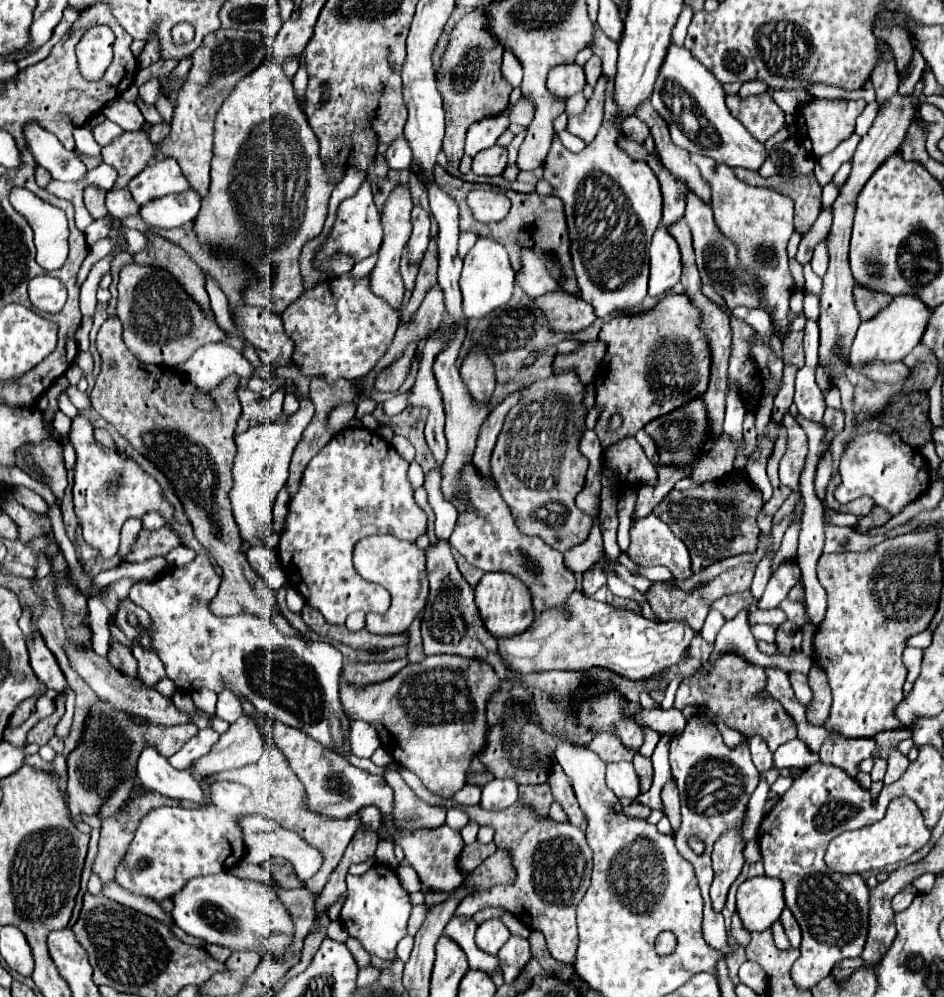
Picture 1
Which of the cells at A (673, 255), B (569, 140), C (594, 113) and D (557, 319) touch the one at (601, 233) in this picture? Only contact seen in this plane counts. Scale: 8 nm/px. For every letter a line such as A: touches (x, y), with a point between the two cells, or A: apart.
A: touches (649, 257)
B: touches (566, 147)
C: touches (597, 131)
D: touches (588, 302)

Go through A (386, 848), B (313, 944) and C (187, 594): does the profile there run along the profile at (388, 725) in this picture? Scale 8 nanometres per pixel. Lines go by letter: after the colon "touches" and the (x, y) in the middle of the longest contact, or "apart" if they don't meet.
A: apart
B: apart
C: touches (339, 691)

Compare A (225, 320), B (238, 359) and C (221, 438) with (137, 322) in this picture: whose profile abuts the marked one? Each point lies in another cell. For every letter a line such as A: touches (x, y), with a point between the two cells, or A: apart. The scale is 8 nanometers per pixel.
A: touches (217, 321)
B: touches (197, 349)
C: touches (133, 353)

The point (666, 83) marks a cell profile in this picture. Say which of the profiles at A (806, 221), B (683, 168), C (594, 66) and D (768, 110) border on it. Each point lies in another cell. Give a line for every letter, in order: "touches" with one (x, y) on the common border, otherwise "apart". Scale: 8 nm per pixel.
A: touches (746, 169)
B: touches (667, 127)
C: apart
D: touches (740, 122)

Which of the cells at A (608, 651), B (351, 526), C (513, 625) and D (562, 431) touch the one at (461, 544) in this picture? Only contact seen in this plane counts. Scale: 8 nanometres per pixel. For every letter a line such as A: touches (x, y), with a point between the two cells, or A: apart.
A: touches (558, 607)
B: apart
C: touches (523, 584)
D: touches (517, 525)

